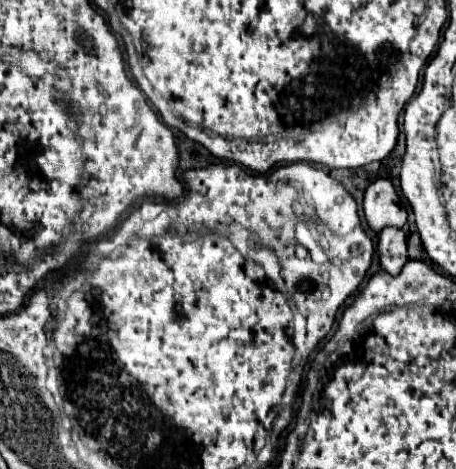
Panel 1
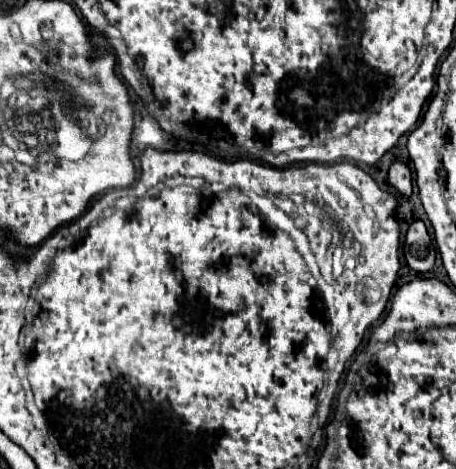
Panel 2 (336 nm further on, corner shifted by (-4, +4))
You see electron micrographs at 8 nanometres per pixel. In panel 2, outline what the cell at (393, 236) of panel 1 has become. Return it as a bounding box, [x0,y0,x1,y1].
[404,221,436,273]

